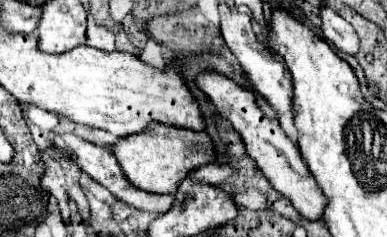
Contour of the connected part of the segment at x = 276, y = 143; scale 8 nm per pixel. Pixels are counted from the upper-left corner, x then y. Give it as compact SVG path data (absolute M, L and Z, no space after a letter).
M200 72L196 76L196 86L212 100L218 114L222 118L230 120L232 128L242 136L250 158L254 158L254 162L258 164L262 174L272 182L272 186L278 192L282 192L286 198L290 198L294 208L304 218L308 218L308 220L322 218L322 214L324 214L324 196L320 194L320 188L316 186L308 166L300 158L298 148L290 142L290 138L280 128L278 120L272 118L266 110L262 110L256 104L252 90L236 86L228 76L218 74L218 72Z

